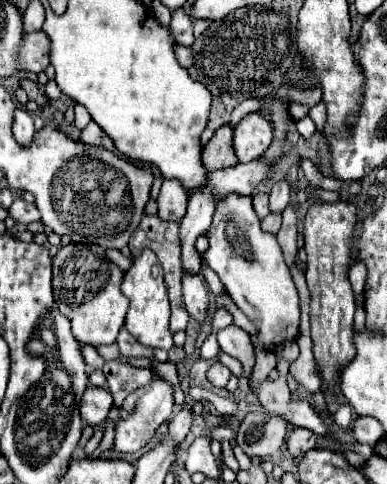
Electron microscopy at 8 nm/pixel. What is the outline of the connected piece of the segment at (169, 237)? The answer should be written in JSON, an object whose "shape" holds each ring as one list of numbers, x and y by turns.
{"shape":[[144,216,140,226,136,228,134,236,130,238,130,252,132,256,140,256,142,250,150,248,154,250,154,254,158,256,160,266,164,268,164,282,168,288,168,296,170,296,170,306,172,306,172,316,170,316,170,330,178,332,178,330,186,330,188,324,188,312,182,306,182,268,180,268,180,238,178,238,178,222,164,222,158,216]]}

